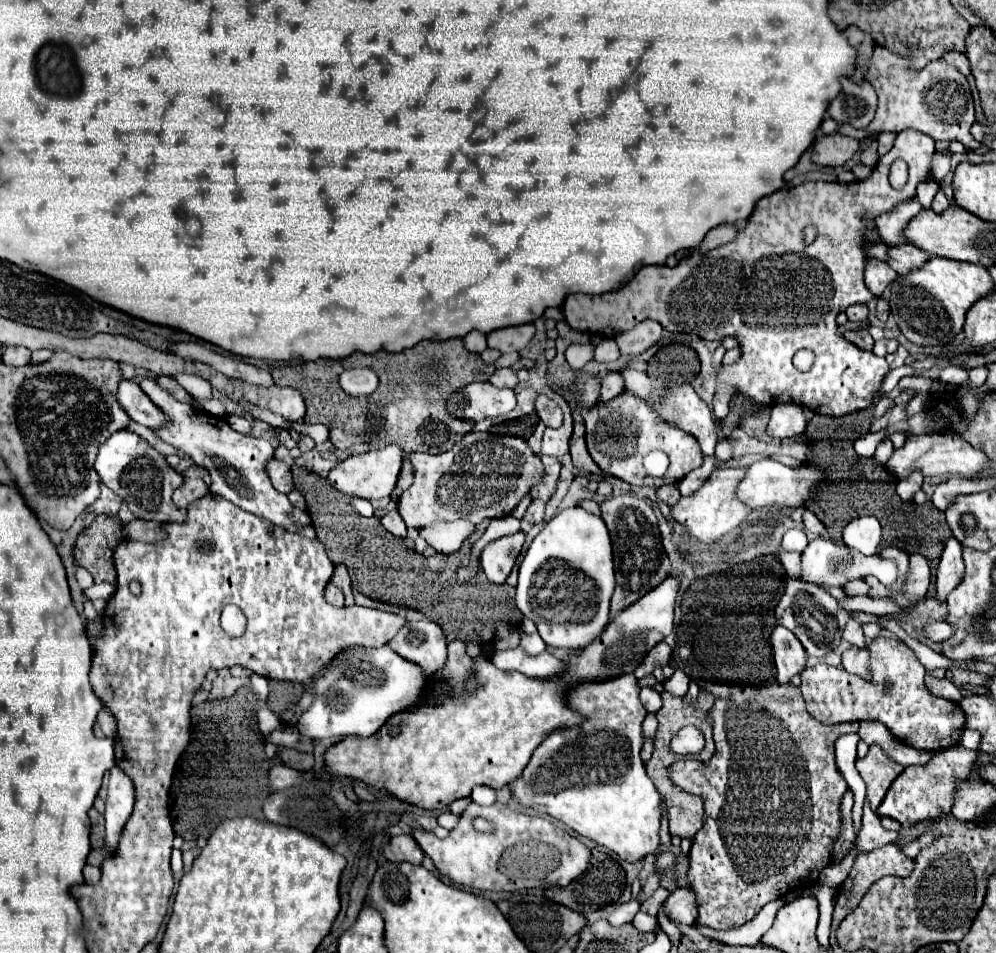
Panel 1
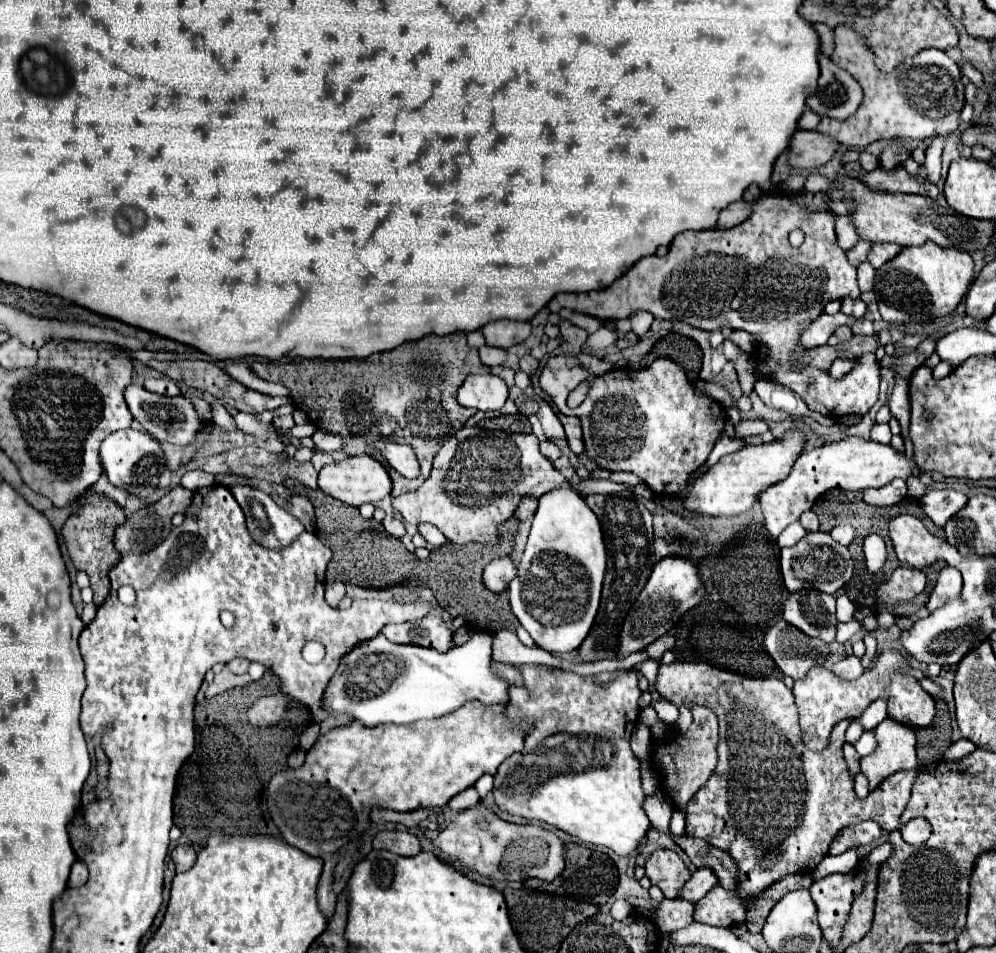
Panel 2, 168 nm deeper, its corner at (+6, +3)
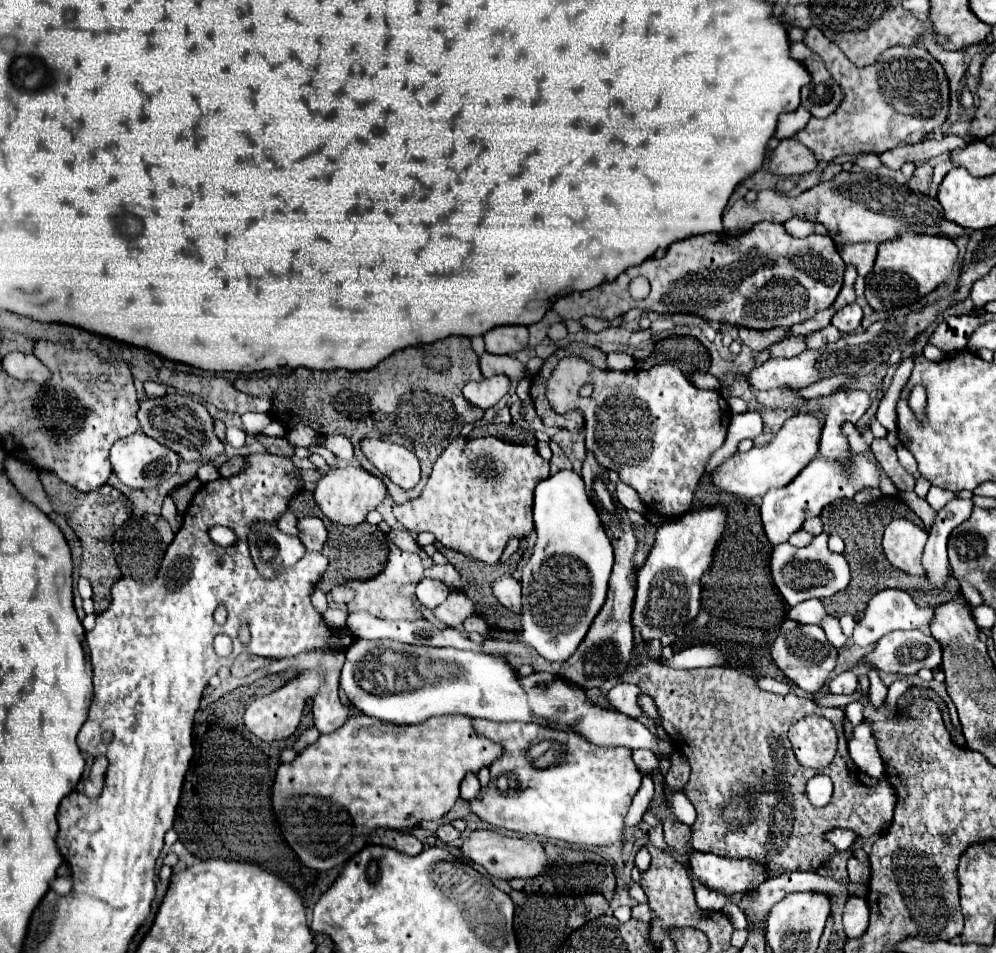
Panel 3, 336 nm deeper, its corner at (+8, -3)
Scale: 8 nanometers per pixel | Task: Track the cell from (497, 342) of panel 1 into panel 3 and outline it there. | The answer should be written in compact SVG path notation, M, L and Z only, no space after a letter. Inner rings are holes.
M498 326L484 334L484 342L490 354L516 354L528 346L528 328Z

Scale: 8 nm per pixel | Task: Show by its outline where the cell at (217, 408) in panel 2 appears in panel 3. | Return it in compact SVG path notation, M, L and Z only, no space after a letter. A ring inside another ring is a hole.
M228 426L228 428L226 428L226 440L228 440L230 446L234 446L234 448L242 448L242 446L244 446L244 440L246 440L246 432L240 430L240 428Z

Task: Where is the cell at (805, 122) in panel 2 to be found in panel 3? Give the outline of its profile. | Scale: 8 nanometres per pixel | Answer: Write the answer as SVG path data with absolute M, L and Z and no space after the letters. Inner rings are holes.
M798 106L794 112L788 114L780 114L778 124L776 124L776 132L774 138L784 140L784 138L792 138L800 128L806 126L806 122L810 120L810 112L804 110L804 106Z

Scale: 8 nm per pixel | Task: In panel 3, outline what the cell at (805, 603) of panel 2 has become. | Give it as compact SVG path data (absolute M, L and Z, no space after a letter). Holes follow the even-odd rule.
M816 598L800 602L798 606L794 606L788 612L788 618L796 620L796 622L802 622L802 624L820 624L824 616L826 616L826 610L824 610L822 602L816 600Z

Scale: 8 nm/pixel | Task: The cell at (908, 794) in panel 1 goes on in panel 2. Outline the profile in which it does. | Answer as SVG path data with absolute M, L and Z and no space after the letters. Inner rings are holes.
M674 662L670 666L660 666L656 690L660 696L668 698L678 706L678 700L690 700L690 704L702 704L716 712L720 722L720 742L718 742L718 766L706 784L694 794L686 812L686 834L692 838L702 838L710 846L724 850L738 864L736 888L724 890L716 884L694 908L694 920L710 926L738 926L746 922L746 912L750 902L754 902L768 886L782 880L788 874L812 874L814 868L828 854L832 840L842 828L858 824L864 820L878 822L884 830L892 832L898 828L898 820L910 800L910 790L924 766L914 770L902 770L888 776L876 790L868 794L866 800L858 800L854 794L854 780L848 774L846 762L842 758L844 732L850 720L842 720L834 726L828 746L822 752L812 752L800 736L798 710L794 704L792 690L778 678L744 678L734 672L714 668L706 662Z

